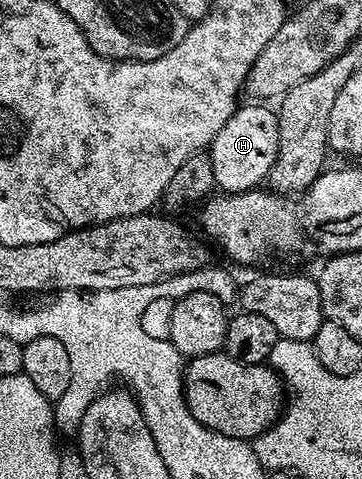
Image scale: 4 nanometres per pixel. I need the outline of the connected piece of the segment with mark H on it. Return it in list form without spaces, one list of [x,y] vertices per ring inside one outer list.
[[[246,102],[227,118],[223,130],[215,134],[207,149],[214,171],[215,185],[222,193],[251,192],[266,183],[271,166],[279,154],[279,122],[277,113],[261,102]]]

